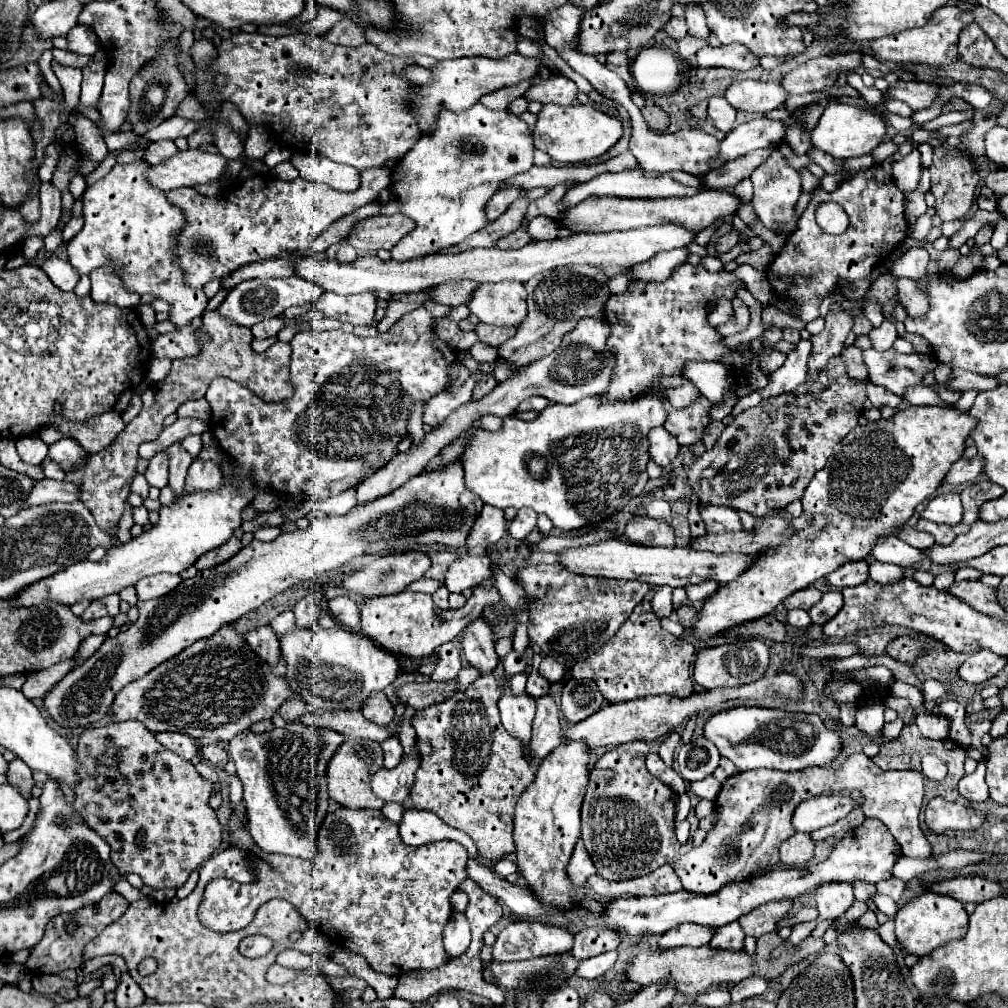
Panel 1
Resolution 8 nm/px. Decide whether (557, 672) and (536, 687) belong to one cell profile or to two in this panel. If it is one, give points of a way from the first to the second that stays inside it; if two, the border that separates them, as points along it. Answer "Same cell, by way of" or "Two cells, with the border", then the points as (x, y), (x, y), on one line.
Two cells, with the border (535, 667), (537, 671), (544, 678), (546, 678), (548, 682), (551, 683)

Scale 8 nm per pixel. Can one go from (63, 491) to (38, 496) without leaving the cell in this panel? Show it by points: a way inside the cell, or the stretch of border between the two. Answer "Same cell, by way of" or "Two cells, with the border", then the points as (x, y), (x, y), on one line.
Same cell, by way of (51, 494)

